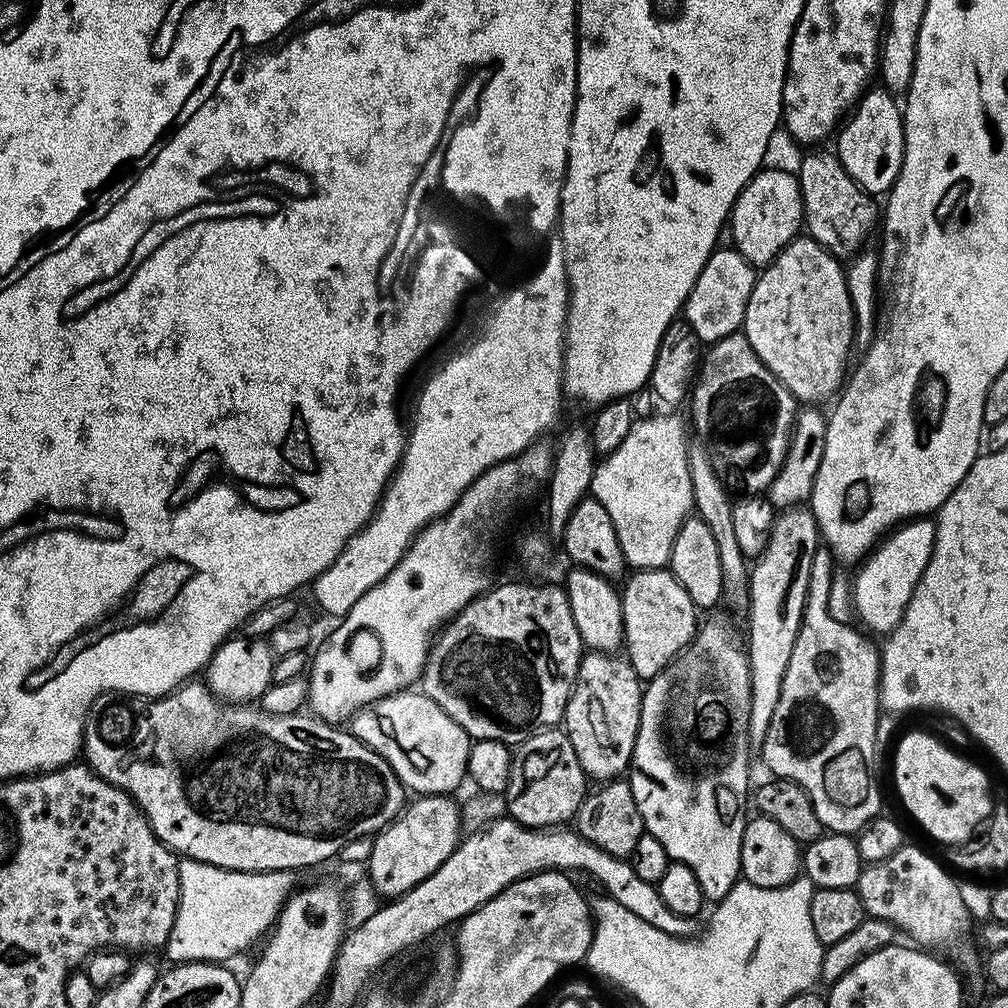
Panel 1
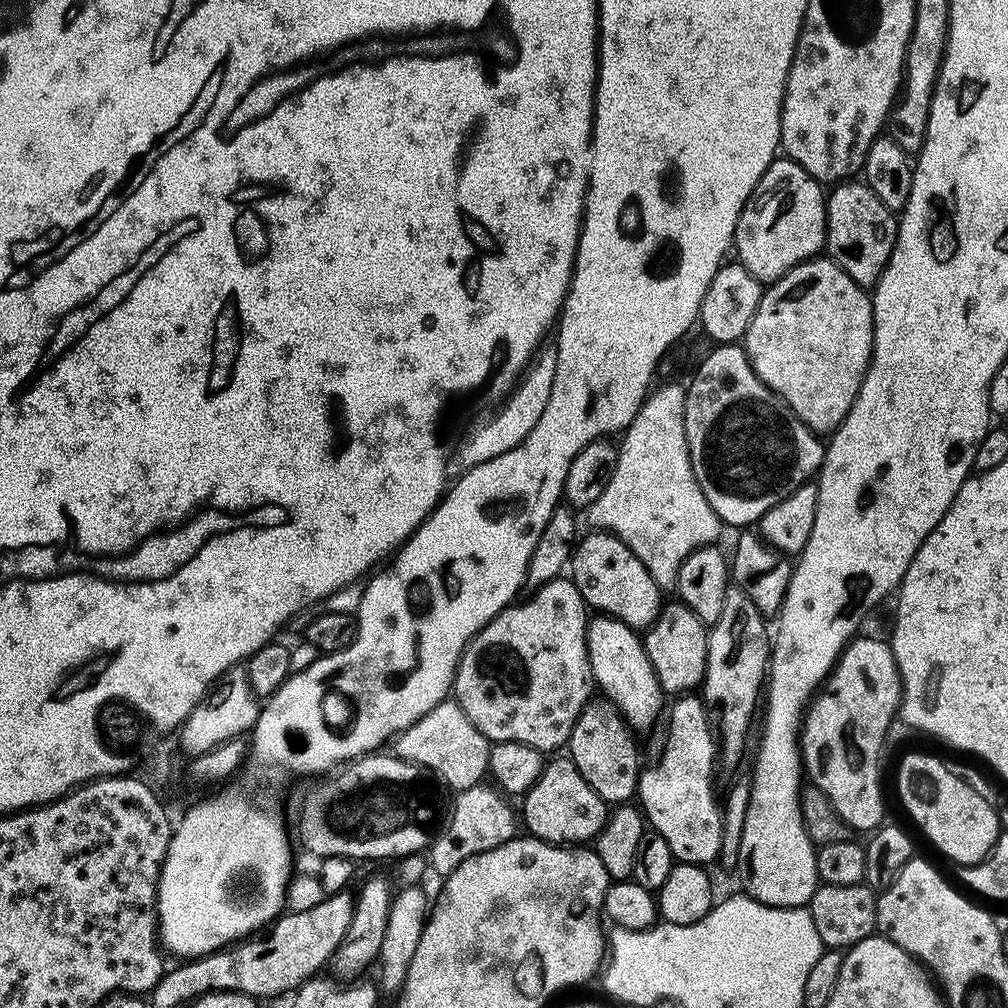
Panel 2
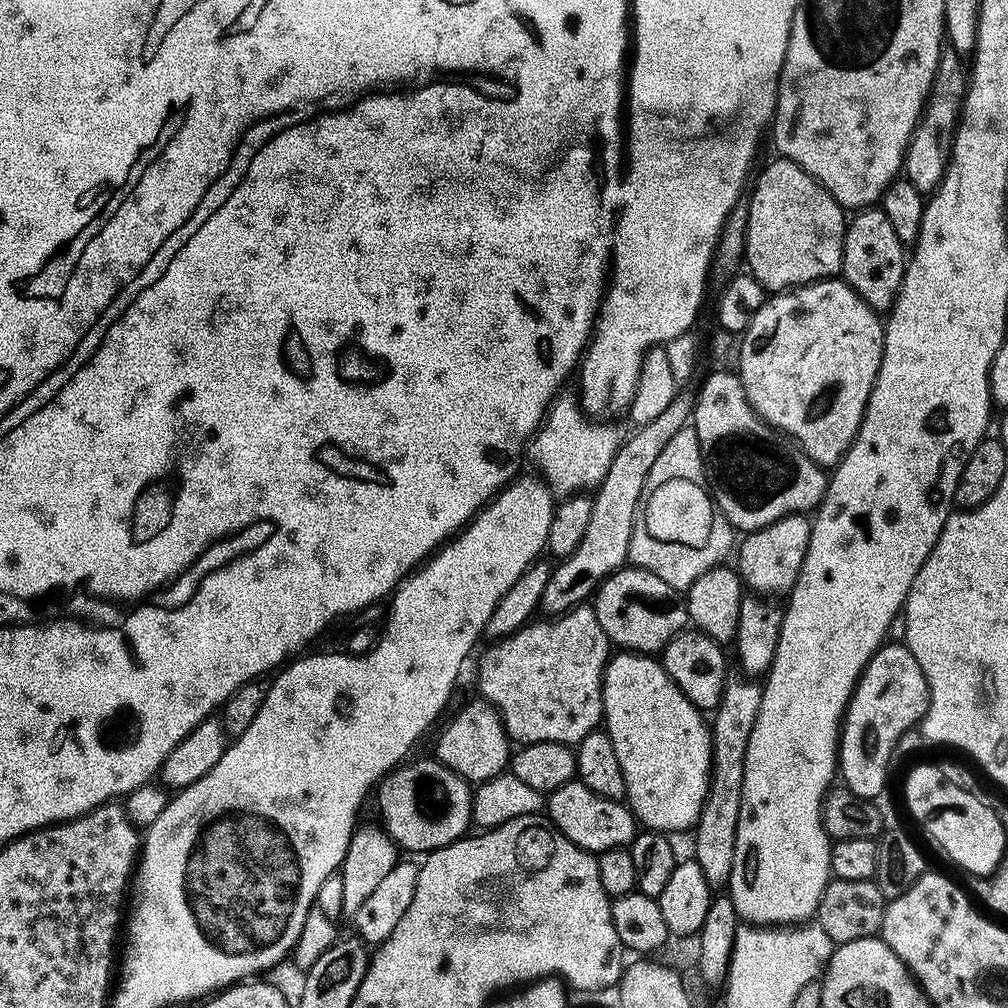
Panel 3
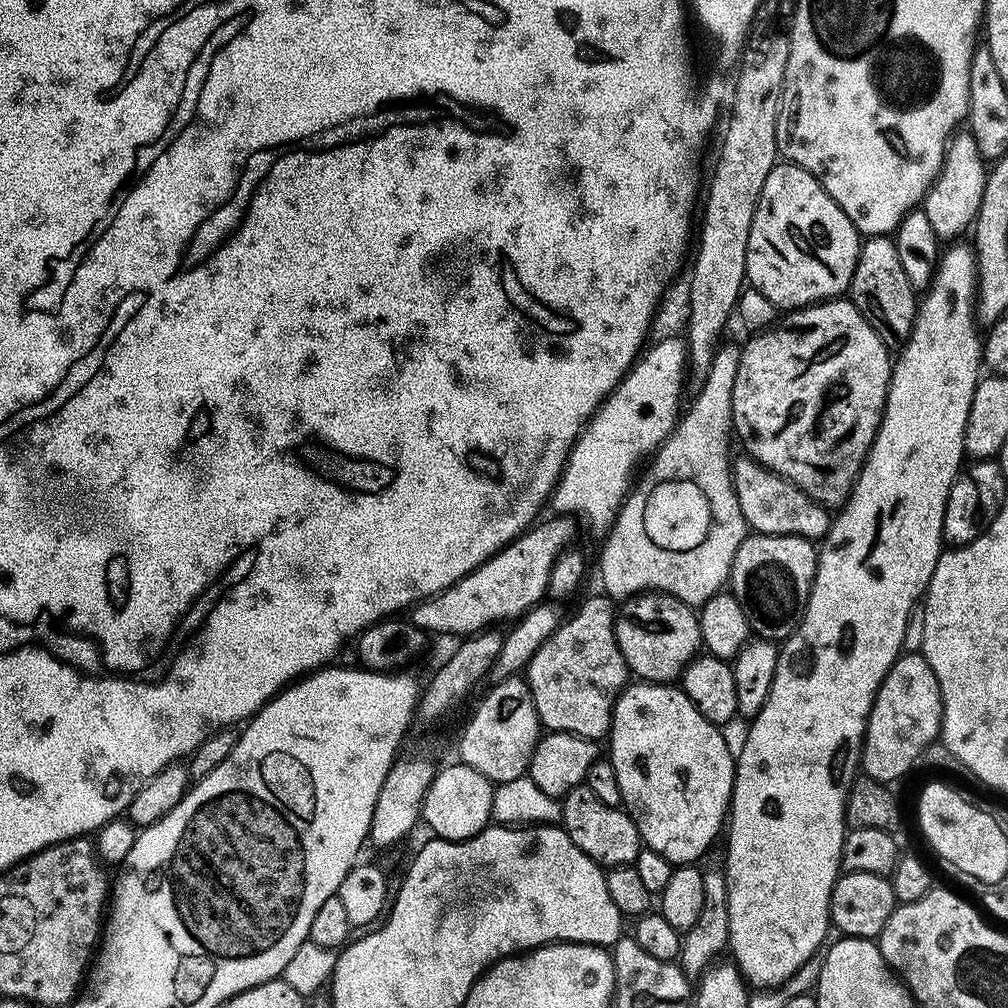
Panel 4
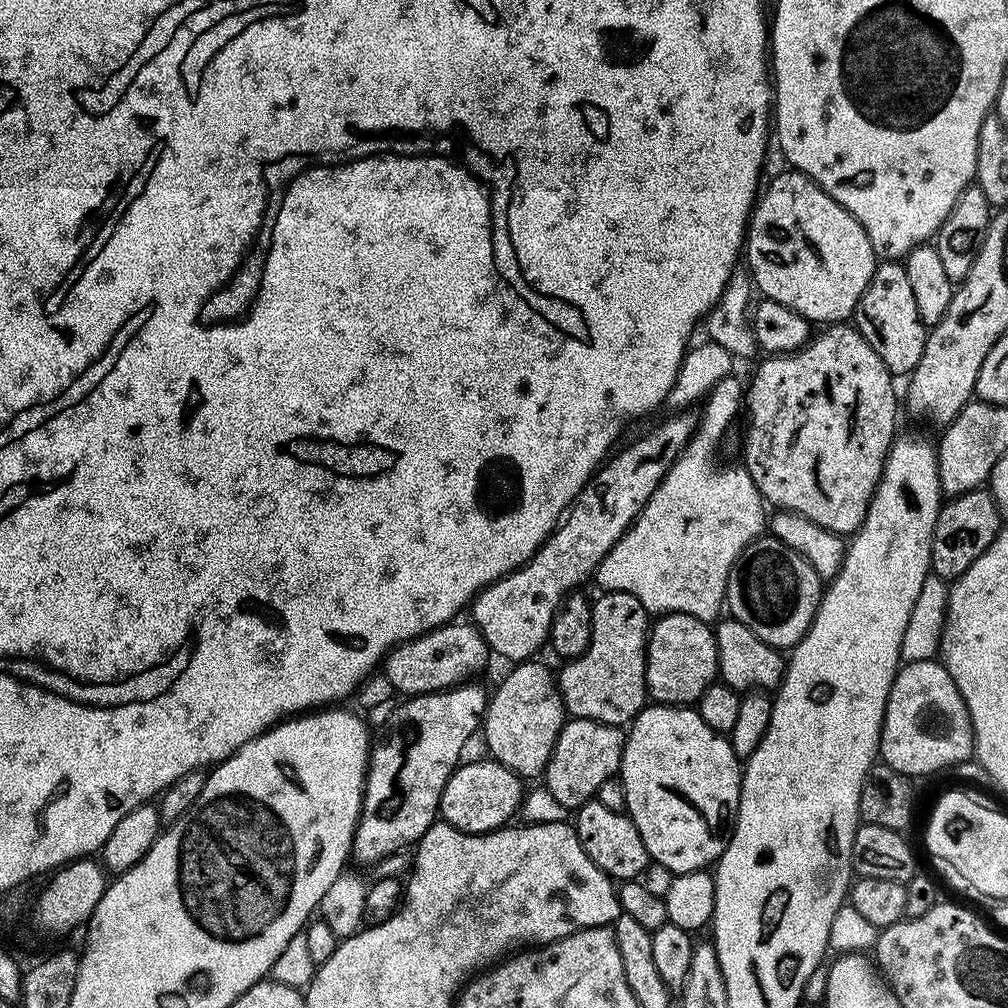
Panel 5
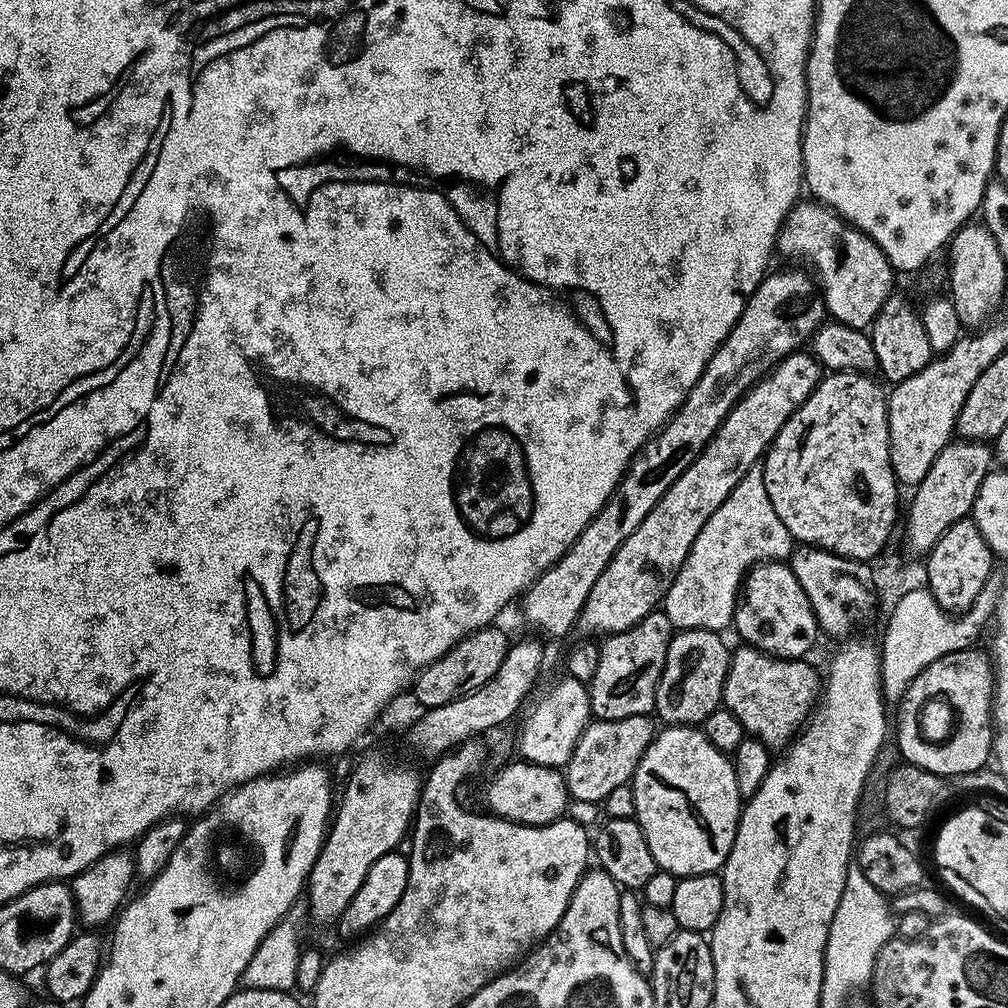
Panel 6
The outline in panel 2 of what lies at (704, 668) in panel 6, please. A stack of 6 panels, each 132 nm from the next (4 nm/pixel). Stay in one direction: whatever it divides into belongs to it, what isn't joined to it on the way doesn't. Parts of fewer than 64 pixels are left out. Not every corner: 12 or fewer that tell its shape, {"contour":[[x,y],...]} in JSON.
{"contour":[[588,530],[570,557],[584,603],[646,630],[664,598],[619,536]]}

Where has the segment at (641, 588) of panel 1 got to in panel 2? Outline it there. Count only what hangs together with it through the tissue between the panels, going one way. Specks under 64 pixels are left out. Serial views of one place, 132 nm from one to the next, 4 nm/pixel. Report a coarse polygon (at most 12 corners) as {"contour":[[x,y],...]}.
{"contour":[[665,603],[643,633],[665,694],[704,683],[709,625]]}

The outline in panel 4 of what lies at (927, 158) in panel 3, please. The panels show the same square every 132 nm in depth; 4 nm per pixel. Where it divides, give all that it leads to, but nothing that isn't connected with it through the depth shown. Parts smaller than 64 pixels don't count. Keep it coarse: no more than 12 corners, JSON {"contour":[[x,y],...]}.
{"contour":[[971,131],[948,141],[922,201],[941,241],[981,215],[988,172]]}

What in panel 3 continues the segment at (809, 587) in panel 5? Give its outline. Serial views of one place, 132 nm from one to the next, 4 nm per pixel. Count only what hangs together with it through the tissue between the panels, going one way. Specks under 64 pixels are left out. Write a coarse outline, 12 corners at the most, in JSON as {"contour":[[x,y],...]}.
{"contour":[[812,520],[747,533],[735,564],[756,594],[791,593]]}

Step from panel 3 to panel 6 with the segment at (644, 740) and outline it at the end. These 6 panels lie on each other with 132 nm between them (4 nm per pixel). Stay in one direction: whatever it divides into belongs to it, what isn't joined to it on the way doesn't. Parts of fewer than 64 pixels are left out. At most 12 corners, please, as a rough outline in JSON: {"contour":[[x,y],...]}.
{"contour":[[696,726],[653,735],[630,781],[661,872],[716,874],[734,766]]}

